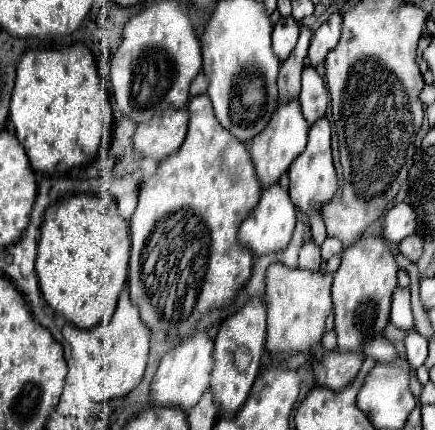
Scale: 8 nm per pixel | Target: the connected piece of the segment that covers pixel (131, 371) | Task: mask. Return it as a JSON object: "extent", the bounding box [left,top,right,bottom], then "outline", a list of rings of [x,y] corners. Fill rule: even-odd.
{"extent":[63,287,149,401],"outline":[[[127,287],[121,291],[119,305],[109,323],[93,329],[77,329],[73,325],[63,327],[63,335],[71,345],[75,365],[81,367],[83,373],[89,373],[91,379],[95,375],[99,377],[99,401],[123,397],[141,383],[149,355],[149,333],[149,327],[139,319],[139,309],[129,301]]]}

